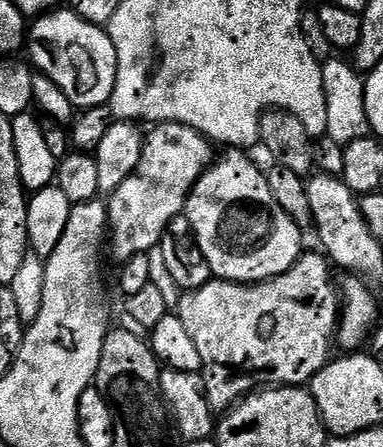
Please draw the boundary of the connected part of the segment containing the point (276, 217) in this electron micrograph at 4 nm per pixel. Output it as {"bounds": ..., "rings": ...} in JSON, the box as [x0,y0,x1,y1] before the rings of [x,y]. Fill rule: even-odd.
{"bounds":[185,149,305,283],"rings":[[[231,149],[231,163],[223,159],[223,167],[214,171],[210,166],[208,171],[199,179],[194,189],[191,190],[191,195],[187,199],[187,206],[185,214],[187,220],[191,222],[191,232],[197,237],[197,241],[201,245],[201,253],[205,253],[205,257],[211,266],[211,274],[217,279],[226,279],[229,283],[264,283],[267,279],[276,279],[279,275],[284,275],[292,265],[299,260],[299,256],[304,254],[305,247],[303,247],[304,232],[298,227],[296,223],[291,220],[289,213],[285,213],[285,209],[281,209],[281,205],[277,205],[277,201],[273,201],[273,193],[269,193],[269,185],[267,184],[267,176],[254,163],[254,158],[250,154],[246,154],[243,159],[239,159],[239,149]]]}

